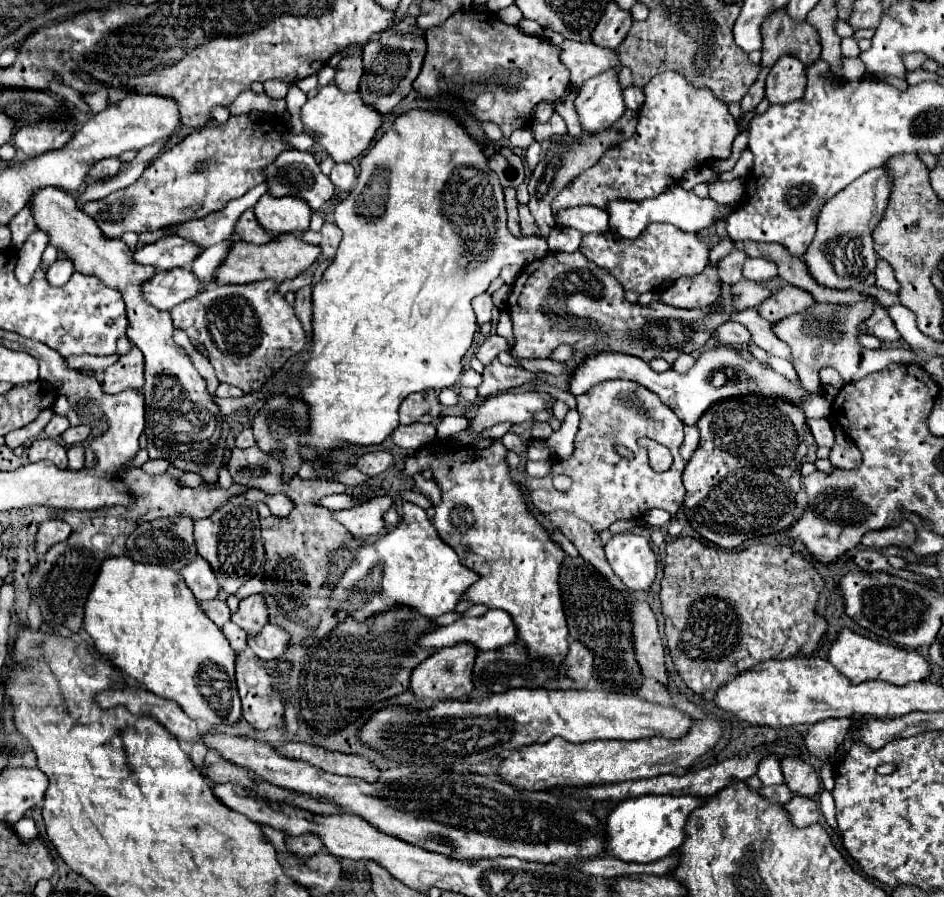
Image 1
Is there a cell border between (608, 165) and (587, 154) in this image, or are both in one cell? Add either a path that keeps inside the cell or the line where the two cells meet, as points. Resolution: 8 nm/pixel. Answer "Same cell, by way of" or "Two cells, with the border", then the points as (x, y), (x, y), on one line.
Two cells, with the border (555, 198), (577, 176), (580, 176), (585, 170), (592, 168), (601, 159), (601, 156), (606, 155), (608, 149), (629, 139), (635, 133), (636, 128)

